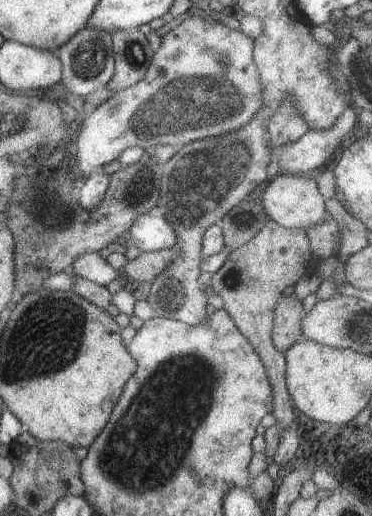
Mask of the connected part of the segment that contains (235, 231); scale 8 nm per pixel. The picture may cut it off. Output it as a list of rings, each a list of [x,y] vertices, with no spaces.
[[[251,199],[243,200],[239,205],[232,207],[219,223],[223,225],[225,245],[235,249],[247,243],[259,233],[268,219],[261,202],[255,203]]]

